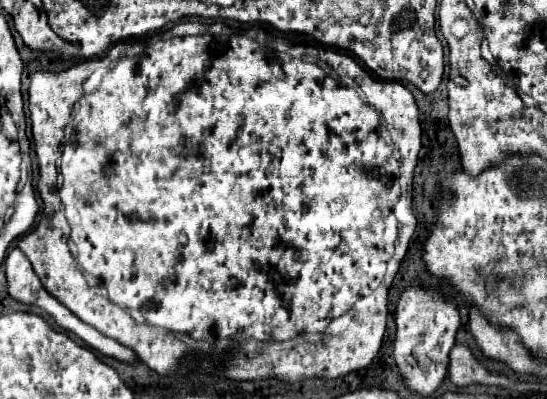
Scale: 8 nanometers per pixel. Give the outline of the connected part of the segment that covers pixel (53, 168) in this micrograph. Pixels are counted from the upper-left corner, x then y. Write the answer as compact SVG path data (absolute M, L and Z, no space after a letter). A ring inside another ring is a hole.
M251 29L251 31L249 31L249 35L251 35L251 37L255 37L255 39L261 39L261 41L265 41L265 43L269 43L269 45L271 45L271 47L275 47L275 49L277 49L277 51L281 51L281 55L271 55L271 53L269 53L269 51L267 51L267 49L265 49L265 47L259 47L259 45L257 45L257 41L253 41L253 39L249 39L249 37L243 37L243 35L233 35L233 37L229 37L229 39L227 39L227 41L219 41L219 39L215 39L215 37L209 37L209 35L197 35L197 37L175 37L175 39L167 39L167 41L163 41L163 39L161 39L161 41L157 41L157 43L151 43L151 45L147 45L147 49L145 49L145 55L141 55L141 57L135 57L135 59L121 59L121 61L118 61L118 60L119 60L119 59L120 59L120 58L122 58L122 57L124 57L124 55L123 55L123 54L124 54L124 51L125 51L125 46L124 46L124 44L123 44L123 43L121 43L121 42L120 42L120 43L117 43L117 44L115 44L115 45L114 45L114 46L113 46L113 47L112 47L112 48L111 48L111 49L110 49L110 50L109 50L109 52L108 52L108 55L107 55L107 57L105 57L105 58L104 58L104 59L92 59L92 60L88 60L88 61L82 61L82 62L79 62L79 65L73 65L73 67L71 67L71 69L67 69L67 71L61 71L61 73L49 73L49 71L41 71L41 73L35 73L35 75L33 75L33 77L31 77L31 87L29 87L29 113L31 113L31 133L33 133L33 141L35 141L35 153L37 153L37 159L39 159L39 183L37 183L37 189L39 189L39 191L41 191L41 193L39 193L39 195L41 195L41 199L43 199L43 205L45 205L45 207L43 207L43 213L41 213L41 219L39 219L39 225L37 225L37 227L35 227L35 229L33 229L33 231L29 231L29 233L27 233L27 235L23 235L23 237L19 237L19 243L17 243L17 247L19 247L19 249L21 249L21 251L23 251L23 253L25 253L25 255L27 255L27 259L29 259L29 261L31 261L31 265L33 265L33 269L35 269L35 273L37 273L37 277L39 277L39 279L41 279L41 283L43 283L43 287L45 287L45 291L47 291L47 293L51 293L51 295L53 295L53 297L55 297L55 299L57 299L57 301L59 301L59 303L63 303L63 305L65 305L65 307L67 307L67 309L69 309L69 311L71 311L71 313L75 313L75 315L77 315L77 317L79 317L79 319L81 319L81 321L83 321L83 323L87 323L87 325L91 325L91 327L95 327L95 329L97 329L97 331L99 331L99 333L103 333L103 335L105 335L105 337L111 337L111 339L115 339L115 341L119 341L119 343L121 343L121 345L125 345L125 347L129 347L129 349L131 349L131 351L135 351L135 355L137 355L137 357L139 357L139 359L141 359L141 361L143 361L143 363L145 363L145 365L147 365L147 367L151 367L151 369L153 369L153 371L157 371L157 373L161 373L161 375L173 375L173 373L177 373L177 371L179 371L179 369L181 369L181 363L183 363L183 357L185 357L185 355L187 355L187 353L189 353L189 351L191 351L191 350L193 350L193 349L197 349L197 348L198 348L198 346L199 346L199 348L200 348L200 347L201 347L201 345L202 345L202 343L204 343L204 351L206 351L206 350L208 350L208 349L211 349L211 350L213 350L213 352L214 352L214 353L215 353L215 352L216 352L216 351L223 351L223 352L227 352L227 351L228 351L228 349L230 349L230 348L233 348L233 351L234 351L234 350L235 350L235 355L227 355L227 357L223 357L223 359L221 359L221 361L223 361L223 365L225 365L225 367L223 367L223 369L221 369L221 371L219 371L219 373L221 373L221 375L225 375L225 377L231 377L231 379L237 379L237 381L257 381L257 379L269 379L269 377L277 377L277 379L281 379L281 381L287 381L287 383L293 383L293 381L301 381L301 379L311 379L311 377L325 377L325 379L335 379L335 377L343 377L343 375L347 375L347 373L351 373L351 371L359 371L359 369L363 369L363 367L367 367L367 365L369 365L369 363L371 363L371 361L373 361L373 359L375 359L375 355L377 355L377 353L379 353L379 349L381 349L381 341L383 341L383 335L385 335L385 323L387 323L387 291L389 291L389 285L391 285L391 281L393 281L393 277L395 277L395 276L396 276L396 275L397 275L397 273L398 273L398 270L399 270L399 267L400 267L400 265L399 265L399 263L398 263L398 262L400 262L400 264L401 264L401 262L402 262L402 261L403 261L403 259L404 259L404 257L405 257L405 255L406 255L406 254L407 254L407 251L408 251L408 248L409 248L409 244L410 244L410 242L411 242L411 240L412 240L412 237L413 237L413 235L414 235L414 232L415 232L415 229L416 229L416 226L417 226L417 219L416 219L416 217L411 217L411 215L407 215L407 219L405 219L405 217L403 217L403 215L401 215L401 217L399 217L399 219L397 219L397 217L395 217L395 213L397 213L397 211L395 211L395 203L397 203L397 201L399 201L399 197L401 197L401 193L403 193L403 187L405 187L405 181L403 181L403 179L407 179L407 183L408 183L408 185L409 185L409 179L411 179L411 192L412 192L412 181L413 181L413 176L414 176L414 169L415 169L415 167L416 167L416 165L417 165L417 157L419 157L419 149L421 149L421 125L419 125L419 113L417 113L417 105L415 105L415 99L413 99L413 95L411 95L411 91L409 91L409 89L407 89L407 87L405 87L405 85L383 85L383 83L381 83L381 81L373 81L373 79L371 79L371 75L369 75L369 73L367 73L367 71L365 71L365 69L363 69L363 67L359 67L359 63L357 63L357 61L355 61L355 59L353 59L353 57L349 57L349 55L345 55L345 53L337 53L337 51L331 51L331 49L325 49L325 47L311 47L311 45L291 45L291 43L289 43L289 41L283 41L283 39L277 39L277 37L271 37L271 35L267 35L267 33L265 33L265 31L261 31L261 29ZM317 55L319 55L319 59L321 59L321 61L325 61L325 63L327 63L327 65L329 65L329 67L331 67L331 69L333 69L333 73L327 73L327 71L325 71L325 69L323 69L323 67L321 67L321 65L317 65L317 63L305 63L305 61L303 61L303 59L293 59L293 57L315 57L315 59L317 59ZM67 125L68 125L68 126L73 126L73 131L71 131L71 135L70 135L70 136L69 136L69 137L67 137L67 136L66 136L66 135L65 135L65 133L63 133L63 131L65 131L65 127L67 127ZM59 169L61 169L61 185L59 185L59 197L61 197L61 201L63 201L63 204L62 204L62 208L61 208L61 203L62 203L62 202L61 202L61 201L57 201L57 175L59 175Z

